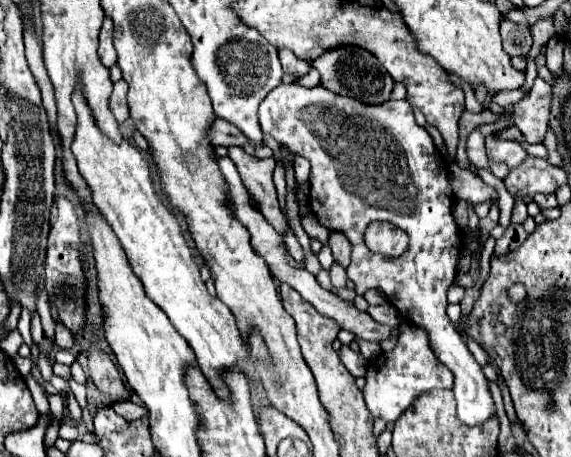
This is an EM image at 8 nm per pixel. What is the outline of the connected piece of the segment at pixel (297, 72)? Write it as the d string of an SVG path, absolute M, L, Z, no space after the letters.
M279 50L279 60L283 66L283 72L287 72L295 78L301 78L311 70L311 64L305 60L299 60L291 50Z

